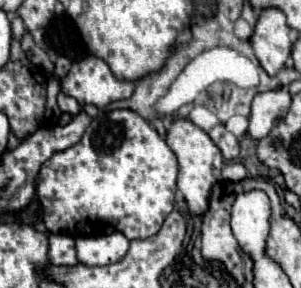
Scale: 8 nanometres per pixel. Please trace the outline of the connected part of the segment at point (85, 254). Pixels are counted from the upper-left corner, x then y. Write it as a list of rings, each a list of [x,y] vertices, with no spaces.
[[[112,232],[98,238],[76,238],[78,260],[86,266],[106,266],[122,260],[128,252],[128,240],[124,234]]]

